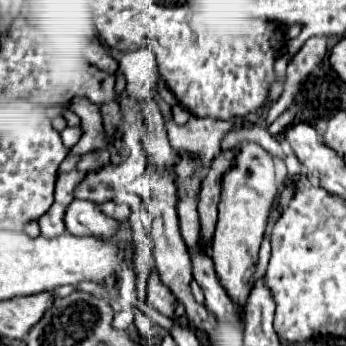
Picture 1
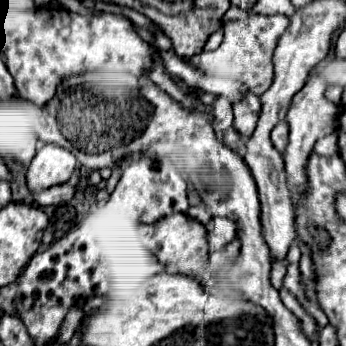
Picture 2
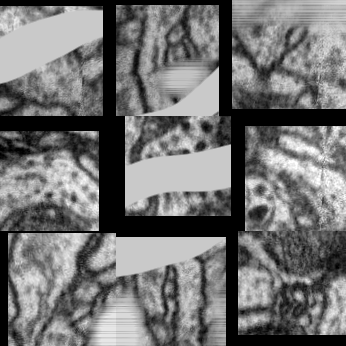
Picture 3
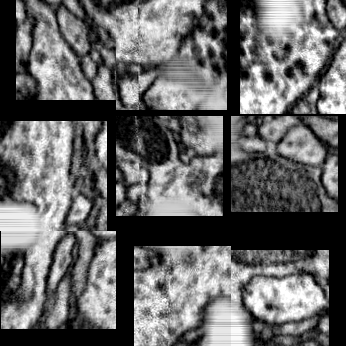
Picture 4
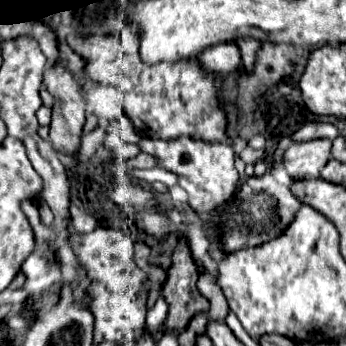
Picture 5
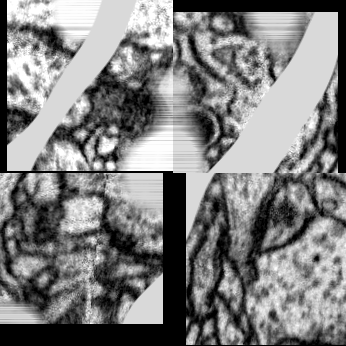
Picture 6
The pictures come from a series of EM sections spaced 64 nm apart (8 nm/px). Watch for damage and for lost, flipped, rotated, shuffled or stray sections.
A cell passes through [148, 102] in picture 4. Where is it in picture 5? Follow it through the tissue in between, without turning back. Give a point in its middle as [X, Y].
[160, 102]

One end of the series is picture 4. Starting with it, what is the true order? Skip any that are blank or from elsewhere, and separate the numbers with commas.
4, 2, 3, 5, 6, 1

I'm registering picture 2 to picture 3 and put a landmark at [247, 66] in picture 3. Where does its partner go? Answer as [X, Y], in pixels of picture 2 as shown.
[166, 60]

